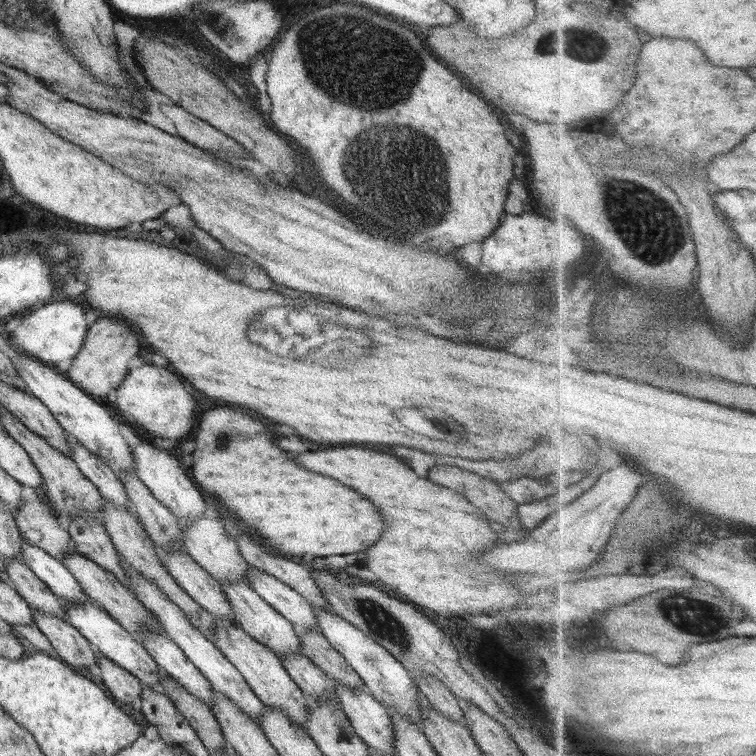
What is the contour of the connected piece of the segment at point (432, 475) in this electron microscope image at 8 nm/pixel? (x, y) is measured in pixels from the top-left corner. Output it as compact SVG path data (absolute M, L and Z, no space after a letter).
M440 466L430 468L426 478L430 482L434 482L440 486L446 486L450 490L455 490L456 493L461 494L464 498L468 499L476 508L478 508L488 520L500 528L506 526L508 530L520 530L522 524L518 520L517 509L518 503L514 502L506 492L500 490L500 485L492 480L486 480L485 477L478 475L466 469L458 468L455 466Z

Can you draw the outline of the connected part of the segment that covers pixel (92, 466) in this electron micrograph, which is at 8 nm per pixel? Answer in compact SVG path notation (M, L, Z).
M66 433L66 438L68 438L66 442L70 446L70 457L82 474L98 487L102 498L112 501L114 505L131 507L131 503L127 500L124 484L114 474L110 465L104 463L98 455L90 453L90 449L84 447L80 441L74 438L74 435Z

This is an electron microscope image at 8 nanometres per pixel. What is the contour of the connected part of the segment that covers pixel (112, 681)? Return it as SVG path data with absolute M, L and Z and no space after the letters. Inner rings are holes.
M97 654L97 663L99 664L102 682L110 690L110 694L116 702L120 704L131 704L134 698L140 697L142 693L142 683L134 674L118 666L110 658Z

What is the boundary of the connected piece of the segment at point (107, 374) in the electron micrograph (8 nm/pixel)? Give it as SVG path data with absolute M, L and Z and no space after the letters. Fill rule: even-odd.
M99 316L86 332L84 344L64 375L93 399L102 402L112 388L118 388L129 373L128 362L140 352L140 336L122 318Z

